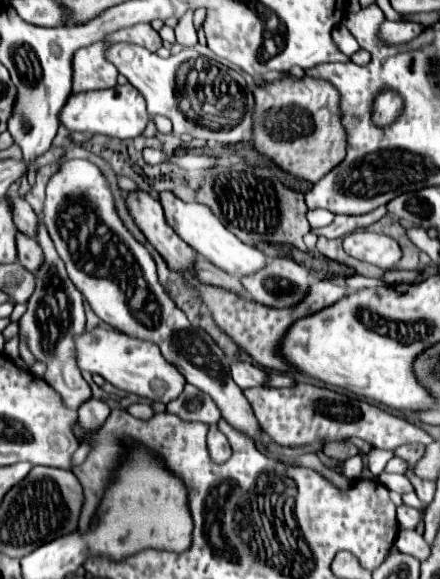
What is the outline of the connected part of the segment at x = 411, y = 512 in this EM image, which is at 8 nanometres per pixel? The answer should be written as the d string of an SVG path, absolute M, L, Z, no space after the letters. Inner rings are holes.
M398 507L398 525L402 529L416 529L416 525L422 521L422 513L412 507Z

